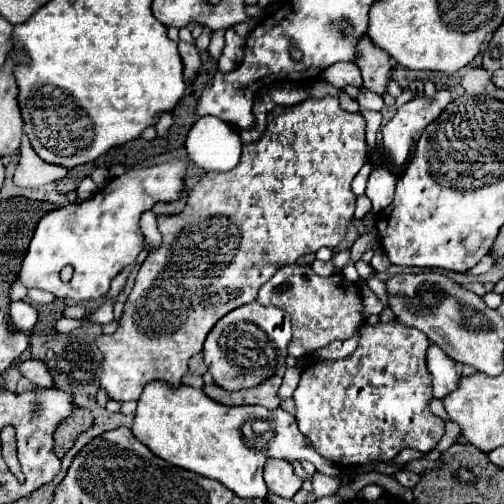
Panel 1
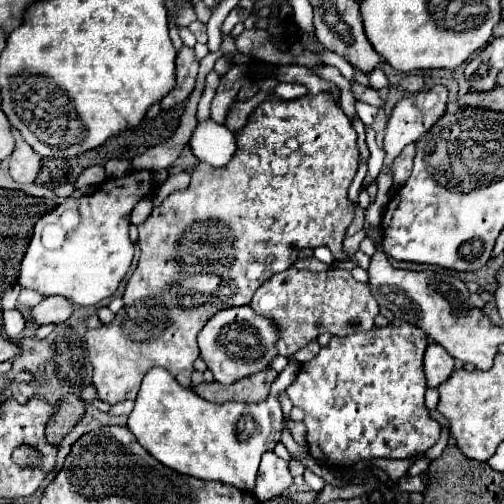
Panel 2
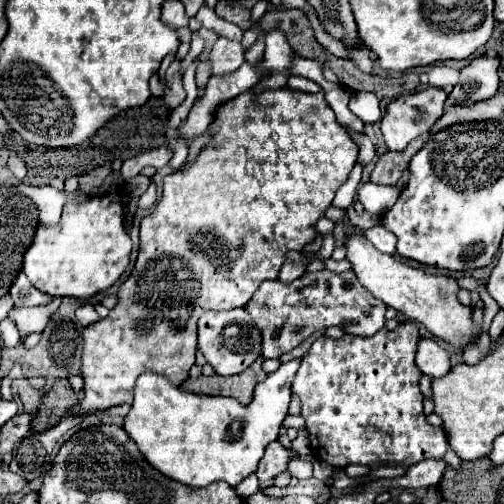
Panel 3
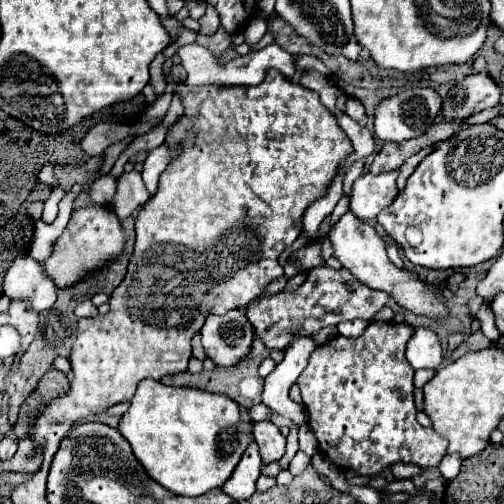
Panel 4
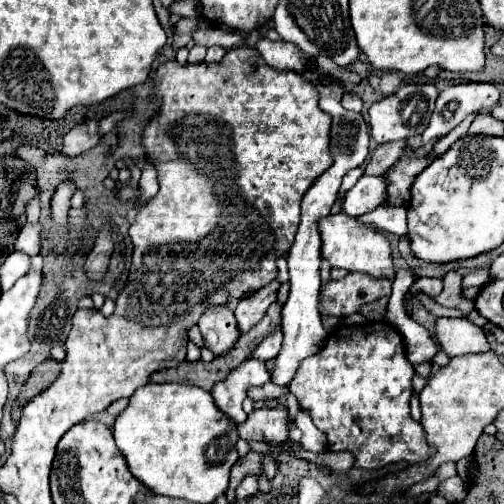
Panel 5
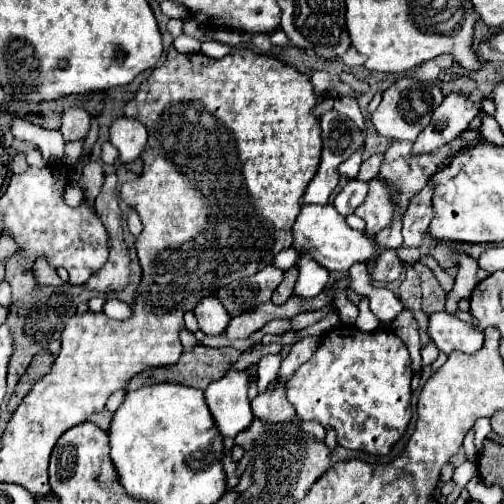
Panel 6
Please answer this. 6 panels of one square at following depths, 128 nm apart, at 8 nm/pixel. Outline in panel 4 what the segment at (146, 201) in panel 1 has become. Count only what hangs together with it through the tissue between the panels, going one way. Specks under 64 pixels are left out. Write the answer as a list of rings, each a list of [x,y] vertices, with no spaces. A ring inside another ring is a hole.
[[[96,206],[80,208],[80,210],[72,212],[72,218],[70,218],[62,238],[56,242],[52,256],[46,262],[42,262],[42,268],[54,280],[56,286],[60,286],[60,288],[72,286],[78,280],[86,278],[92,270],[98,270],[112,258],[120,256],[124,242],[126,242],[126,236],[112,210],[96,208]]]

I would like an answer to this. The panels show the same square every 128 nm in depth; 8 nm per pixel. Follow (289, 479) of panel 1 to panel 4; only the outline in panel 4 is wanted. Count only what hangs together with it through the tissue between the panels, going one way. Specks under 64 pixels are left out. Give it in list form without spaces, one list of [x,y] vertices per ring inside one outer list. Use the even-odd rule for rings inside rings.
[[[270,420],[252,422],[252,434],[256,444],[260,446],[260,456],[264,462],[276,462],[282,458],[286,448],[286,438],[282,436],[276,424],[272,424]]]

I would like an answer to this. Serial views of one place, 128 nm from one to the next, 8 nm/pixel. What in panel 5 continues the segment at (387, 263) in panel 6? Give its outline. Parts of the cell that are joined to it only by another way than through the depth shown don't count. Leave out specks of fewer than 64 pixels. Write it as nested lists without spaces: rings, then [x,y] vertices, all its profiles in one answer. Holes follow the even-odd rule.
[[[350,272],[346,278],[334,282],[330,280],[322,292],[320,292],[320,310],[326,312],[326,314],[332,314],[332,316],[350,316],[354,314],[362,304],[368,304],[380,296],[390,296],[390,288],[392,288],[392,280],[388,278],[374,278],[374,276],[368,276],[364,272]]]

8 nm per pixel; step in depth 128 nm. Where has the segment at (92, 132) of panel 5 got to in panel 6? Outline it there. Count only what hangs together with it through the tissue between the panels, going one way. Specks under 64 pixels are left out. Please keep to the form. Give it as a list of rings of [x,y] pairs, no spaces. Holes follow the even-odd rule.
[[[68,108],[62,112],[62,136],[66,142],[70,140],[80,140],[88,134],[90,130],[90,120],[88,120],[88,112],[82,108]]]

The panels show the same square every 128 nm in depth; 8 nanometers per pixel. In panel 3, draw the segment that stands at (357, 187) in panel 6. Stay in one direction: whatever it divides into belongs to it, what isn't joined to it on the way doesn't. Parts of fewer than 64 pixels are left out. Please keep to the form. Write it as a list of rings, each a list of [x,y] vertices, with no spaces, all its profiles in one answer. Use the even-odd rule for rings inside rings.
[[[364,182],[358,188],[358,202],[364,206],[364,210],[372,216],[384,214],[392,204],[398,200],[400,190],[394,186],[382,186],[374,182]]]

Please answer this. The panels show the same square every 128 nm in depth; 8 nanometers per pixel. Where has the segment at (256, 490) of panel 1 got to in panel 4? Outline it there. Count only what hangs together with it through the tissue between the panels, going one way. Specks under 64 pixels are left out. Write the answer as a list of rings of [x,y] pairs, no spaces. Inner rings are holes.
[[[298,336],[286,350],[284,350],[284,360],[276,364],[274,372],[266,376],[264,380],[264,392],[262,392],[262,402],[270,406],[274,412],[294,418],[298,426],[304,426],[308,422],[306,410],[302,404],[296,404],[288,398],[290,386],[296,382],[296,378],[302,374],[306,368],[306,362],[310,354],[316,350],[316,338],[314,336]],[[142,380],[130,402],[128,412],[120,418],[120,434],[130,442],[136,460],[154,482],[168,488],[176,496],[202,496],[230,478],[244,448],[252,442],[252,422],[242,422],[238,404],[224,394],[212,394],[198,388],[164,386],[158,380]]]

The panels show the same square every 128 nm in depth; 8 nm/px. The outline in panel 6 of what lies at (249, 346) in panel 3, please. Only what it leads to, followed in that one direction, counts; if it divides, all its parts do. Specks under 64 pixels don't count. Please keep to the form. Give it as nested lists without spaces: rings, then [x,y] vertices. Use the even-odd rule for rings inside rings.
[[[206,296],[200,300],[200,304],[194,308],[194,314],[198,318],[198,326],[208,336],[218,336],[228,326],[228,312],[222,306],[222,302],[216,296]]]

